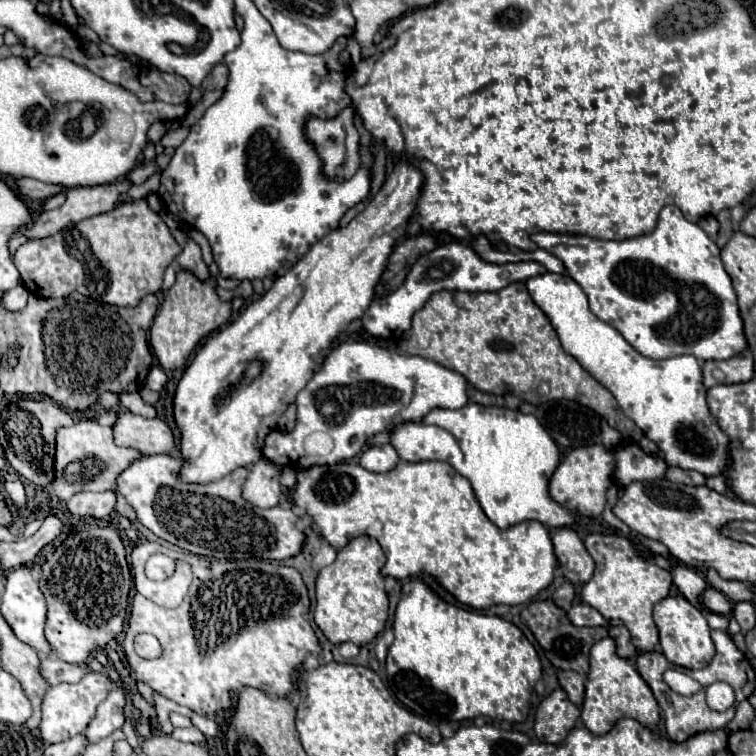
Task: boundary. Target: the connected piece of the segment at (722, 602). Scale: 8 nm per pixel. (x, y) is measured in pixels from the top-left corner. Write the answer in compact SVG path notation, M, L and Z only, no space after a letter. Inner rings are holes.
M711 586L703 592L703 606L705 606L707 610L711 610L711 612L715 612L715 614L723 614L723 616L729 616L731 610L733 610L733 606L731 606L731 602L727 600L727 596L725 596L723 592L711 588Z

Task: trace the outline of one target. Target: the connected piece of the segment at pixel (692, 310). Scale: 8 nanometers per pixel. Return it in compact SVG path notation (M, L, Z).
M665 206L659 214L659 220L657 220L657 226L653 232L649 234L643 234L643 236L637 236L637 238L627 238L627 240L599 240L599 238L589 238L589 236L573 236L573 234L553 234L553 232L537 232L533 234L533 242L551 252L553 256L557 256L563 264L565 264L565 270L567 274L583 288L583 292L587 294L589 298L589 308L591 312L607 322L607 324L613 324L613 328L643 356L647 358L655 358L655 360L663 360L663 358L671 358L671 356L677 356L677 354L691 354L695 356L697 360L727 360L739 352L745 350L747 346L747 340L745 340L745 334L743 334L743 322L741 322L741 316L739 316L739 306L737 306L737 294L733 290L733 284L731 284L731 278L729 274L725 272L725 266L721 262L721 256L719 256L719 248L715 246L715 242L693 222L685 220L685 216L681 214L681 210L677 206Z

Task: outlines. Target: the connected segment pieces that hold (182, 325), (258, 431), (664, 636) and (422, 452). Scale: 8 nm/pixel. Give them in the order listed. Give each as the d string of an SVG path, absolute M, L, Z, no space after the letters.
M179 270L177 282L165 292L165 300L153 320L149 330L149 342L157 364L163 370L177 370L185 366L187 358L199 344L203 336L213 332L215 328L223 326L231 318L231 302L219 300L215 292L215 282L199 282L191 272Z
M397 162L391 176L385 180L385 184L381 186L381 190L375 194L375 198L365 206L363 212L359 212L345 228L335 228L331 234L327 234L325 238L317 240L311 250L305 254L305 258L301 258L287 274L283 274L281 278L275 280L273 288L267 290L259 300L251 302L249 306L245 306L239 316L229 322L223 330L217 330L213 336L207 338L207 342L197 350L193 362L185 368L179 384L177 384L177 390L175 390L175 396L173 396L173 418L175 418L175 424L181 432L181 438L179 438L179 448L181 448L181 456L183 456L183 464L181 464L181 470L179 470L179 478L183 482L189 482L189 484L209 484L209 482L217 482L225 476L229 476L233 470L237 468L245 468L249 464L255 464L261 460L261 448L263 448L263 440L265 436L277 428L277 420L279 416L285 412L285 408L295 402L295 396L297 392L309 382L309 378L313 376L313 372L323 364L323 358L325 354L329 352L331 348L331 342L333 338L345 330L353 320L361 318L363 312L369 308L371 300L373 300L373 292L375 292L375 284L379 282L383 270L385 270L385 264L387 264L387 258L389 258L389 252L393 250L393 242L399 238L399 234L405 230L407 226L407 220L409 216L413 214L415 210L415 202L417 202L417 196L419 196L419 190L421 190L421 184L423 184L423 176L421 172L413 166L413 164L405 164L405 162Z
M667 596L653 608L653 620L659 628L659 642L667 660L683 668L705 668L715 654L713 640L709 636L709 626L703 614L689 604L683 596Z
M471 402L459 410L435 408L423 422L405 422L391 434L391 444L401 460L443 460L465 476L483 512L499 528L523 520L537 520L553 528L579 522L577 514L561 508L547 492L549 478L559 464L559 448L533 414Z

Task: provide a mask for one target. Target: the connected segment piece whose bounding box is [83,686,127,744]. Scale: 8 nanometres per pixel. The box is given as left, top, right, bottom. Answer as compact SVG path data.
M117 686L111 690L111 694L97 706L97 714L95 718L89 722L89 726L85 728L85 738L89 744L99 742L101 738L109 736L115 728L123 726L123 708L125 708L125 688Z

